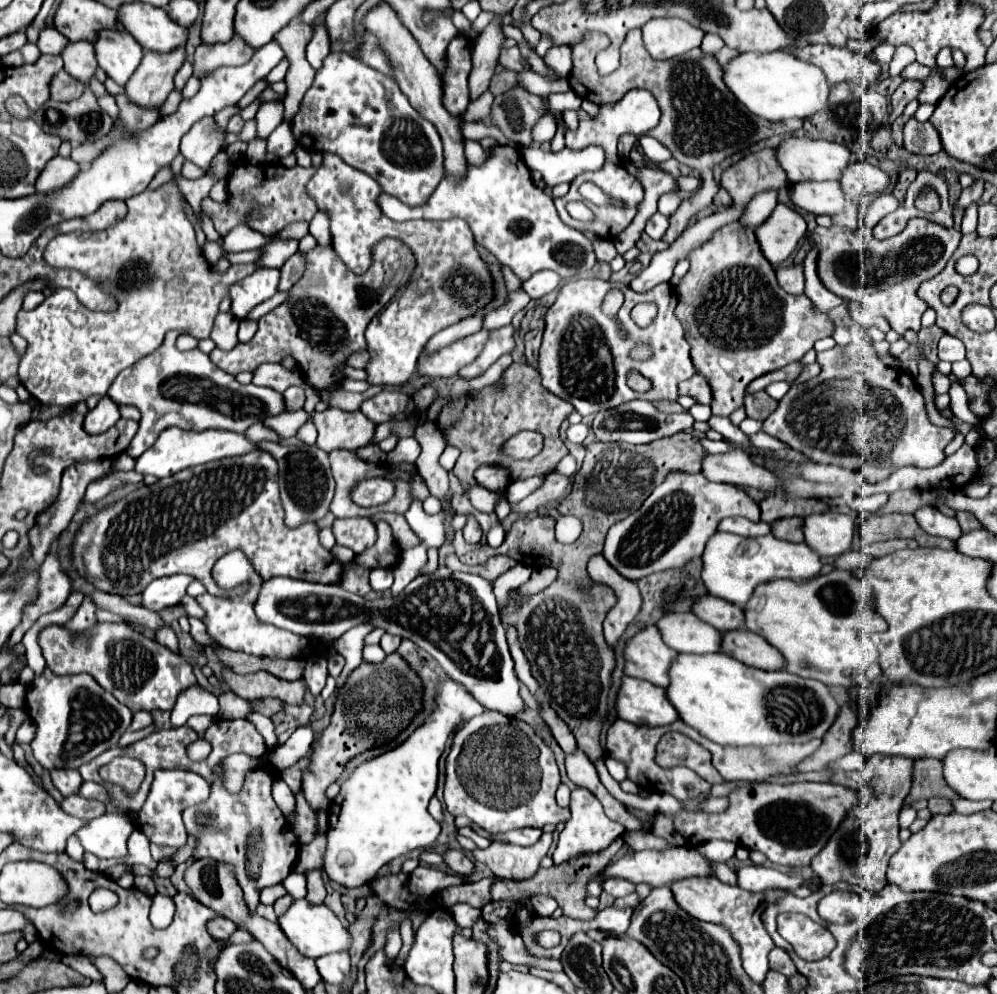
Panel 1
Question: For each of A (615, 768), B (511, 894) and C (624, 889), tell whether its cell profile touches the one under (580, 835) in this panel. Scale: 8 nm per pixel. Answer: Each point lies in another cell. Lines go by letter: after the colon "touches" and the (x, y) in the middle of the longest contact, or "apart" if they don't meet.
A: apart
B: touches (587, 853)
C: apart

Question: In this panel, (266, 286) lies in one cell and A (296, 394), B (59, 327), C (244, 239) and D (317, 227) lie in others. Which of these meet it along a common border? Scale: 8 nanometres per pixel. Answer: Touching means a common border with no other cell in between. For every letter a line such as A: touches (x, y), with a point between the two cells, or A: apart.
A: apart
B: touches (240, 279)
C: apart
D: apart

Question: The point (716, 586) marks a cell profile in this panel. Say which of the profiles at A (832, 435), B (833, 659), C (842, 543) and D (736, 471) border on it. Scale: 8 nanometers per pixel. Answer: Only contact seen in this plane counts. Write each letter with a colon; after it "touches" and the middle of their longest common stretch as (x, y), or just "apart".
A: apart
B: touches (775, 579)
C: touches (812, 550)
D: apart

